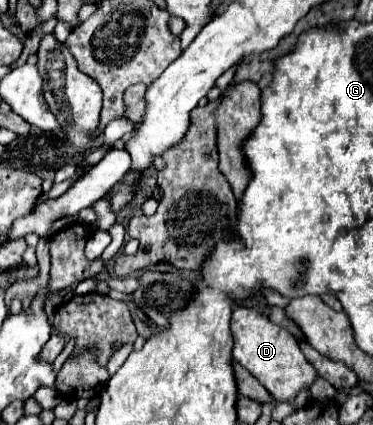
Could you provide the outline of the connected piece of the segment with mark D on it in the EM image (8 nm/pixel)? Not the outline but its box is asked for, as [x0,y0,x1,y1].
[232,307,316,401]

